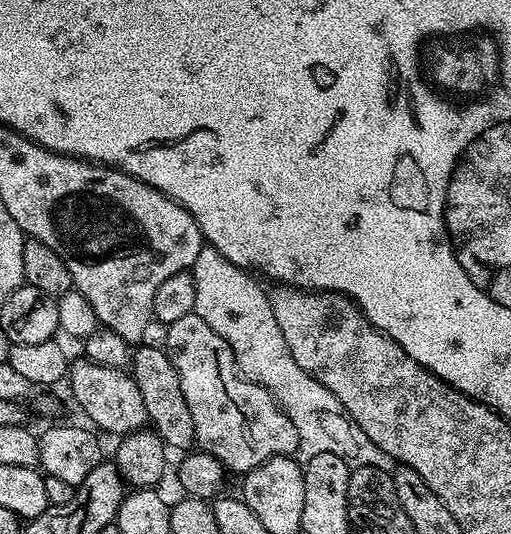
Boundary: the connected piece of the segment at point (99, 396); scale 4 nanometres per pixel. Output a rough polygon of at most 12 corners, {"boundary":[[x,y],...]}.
{"boundary":[[83,357],[67,382],[93,428],[123,437],[149,426],[127,370]]}

